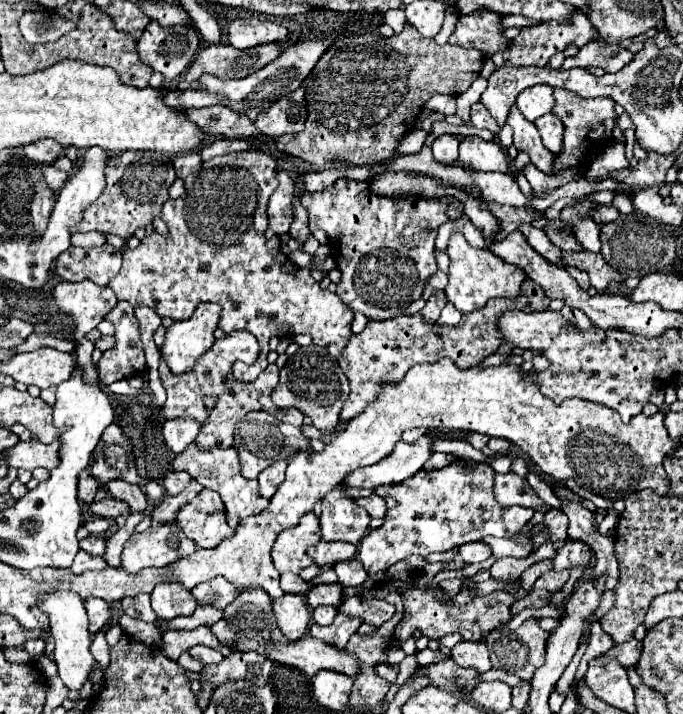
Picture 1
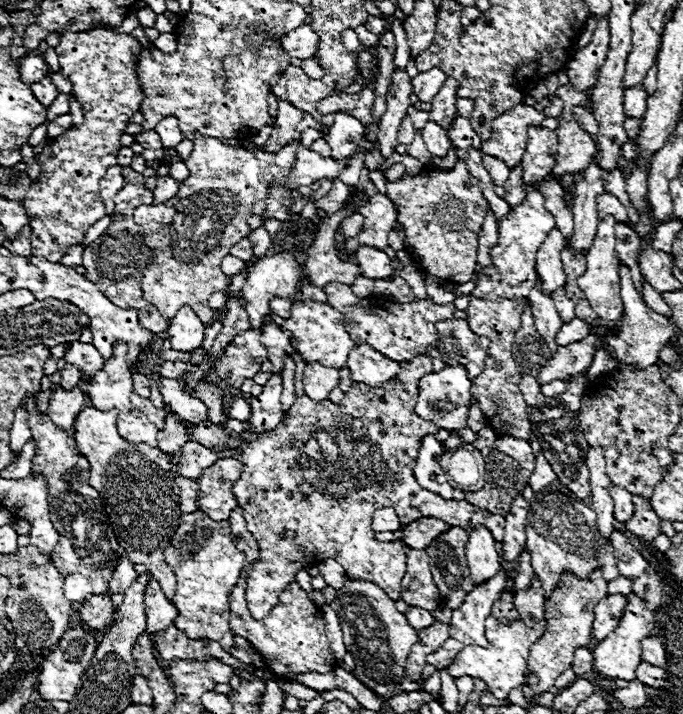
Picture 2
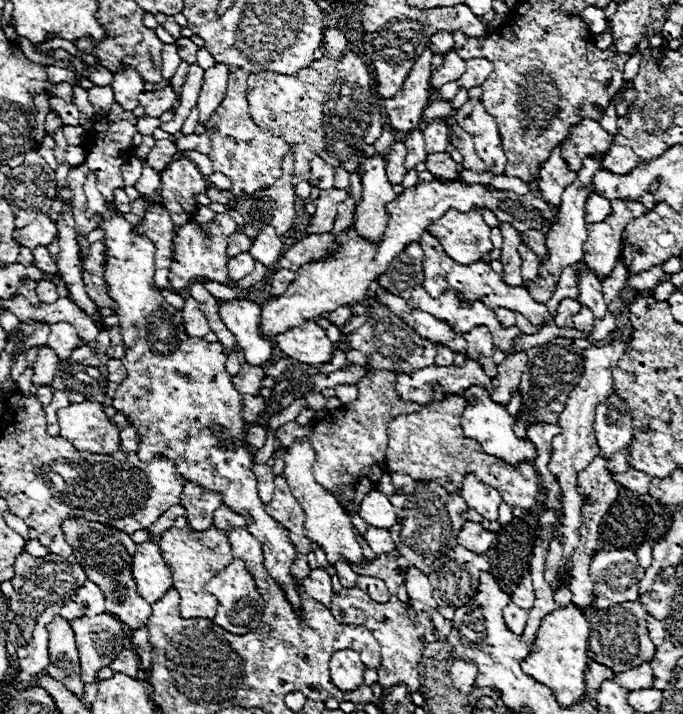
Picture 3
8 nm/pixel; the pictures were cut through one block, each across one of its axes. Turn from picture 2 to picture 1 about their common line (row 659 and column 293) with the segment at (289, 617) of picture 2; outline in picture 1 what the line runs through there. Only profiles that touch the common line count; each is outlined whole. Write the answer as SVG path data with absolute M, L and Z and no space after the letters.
M246 150L236 154L226 154L204 162L200 174L184 180L186 194L176 200L168 200L162 210L162 218L170 230L168 238L160 234L146 236L138 248L124 252L124 262L120 272L108 282L118 300L130 304L146 304L156 310L158 316L168 316L172 320L186 320L192 316L200 302L218 302L222 306L220 330L248 330L256 336L260 344L258 360L252 366L234 364L232 372L242 382L252 382L266 370L268 362L268 340L272 336L292 336L306 334L320 348L326 348L330 356L340 358L344 346L352 336L354 312L340 302L336 294L324 290L306 268L294 266L294 262L280 250L278 238L264 238L268 226L266 206L270 194L276 190L276 160L262 150Z

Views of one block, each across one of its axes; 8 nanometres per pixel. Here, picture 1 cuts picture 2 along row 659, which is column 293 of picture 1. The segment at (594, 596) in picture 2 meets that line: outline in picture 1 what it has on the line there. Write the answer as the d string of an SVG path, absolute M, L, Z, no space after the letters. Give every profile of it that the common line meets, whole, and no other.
M314 512L304 514L296 528L288 528L280 532L272 546L272 562L278 572L294 572L300 574L304 568L314 564L314 560L306 554L306 550L320 542L320 526L318 516Z

